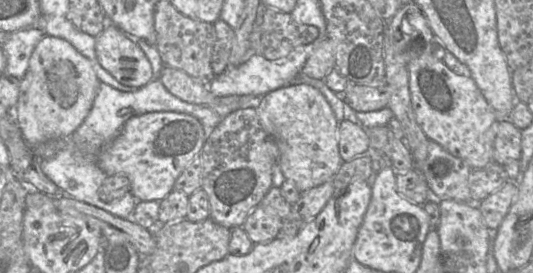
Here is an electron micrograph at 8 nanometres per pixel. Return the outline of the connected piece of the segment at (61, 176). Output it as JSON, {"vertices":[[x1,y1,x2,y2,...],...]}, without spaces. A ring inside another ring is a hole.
{"vertices":[[153,79,147,85,134,92,119,91,107,84,100,83,93,106,80,127,69,138,69,144,51,158,40,160,43,174,50,179,66,196,102,209,121,219,132,219,137,200,131,193,122,198,105,203,98,196,98,189,107,175,99,168,97,156,113,139,117,137,128,119,150,112,178,112,197,118,204,127,206,139,215,127,236,109,254,108,257,111,261,97,239,96,237,104,206,106,185,102,171,94,159,79]]}

